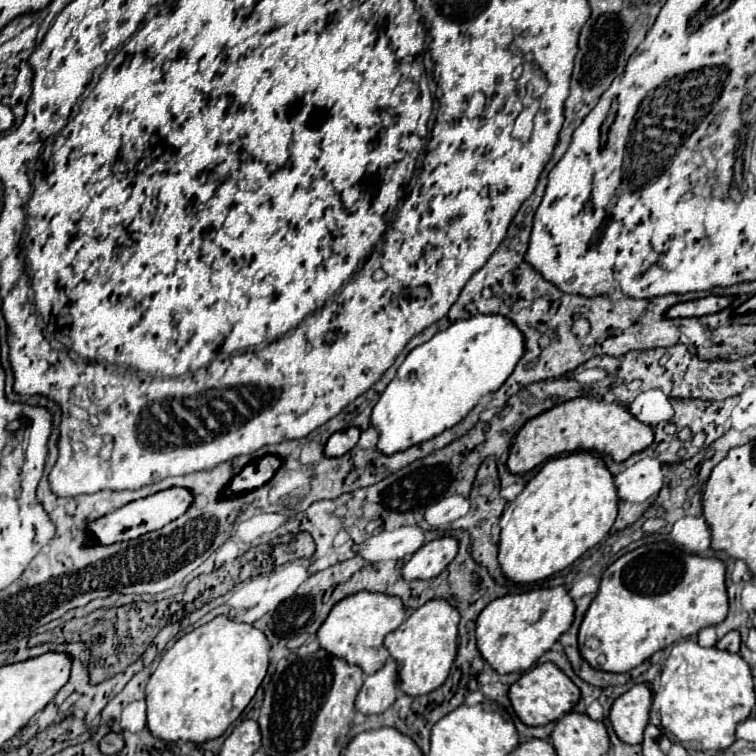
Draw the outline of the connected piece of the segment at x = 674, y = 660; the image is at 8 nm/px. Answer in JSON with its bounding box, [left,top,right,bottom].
[651,640,755,750]

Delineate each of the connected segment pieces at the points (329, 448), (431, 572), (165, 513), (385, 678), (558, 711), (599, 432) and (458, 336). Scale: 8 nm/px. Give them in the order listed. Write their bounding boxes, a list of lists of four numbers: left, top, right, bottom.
[[325,426,361,456],[403,536,459,580],[87,488,195,544],[355,658,397,714],[509,662,579,726],[507,396,653,474],[371,314,523,454]]

